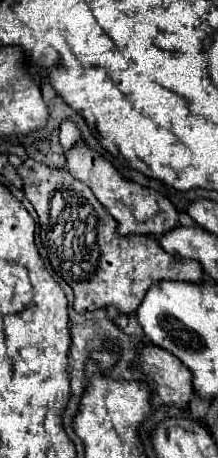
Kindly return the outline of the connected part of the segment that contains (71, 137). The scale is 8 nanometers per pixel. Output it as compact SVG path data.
M64 120L60 124L60 142L62 142L64 150L70 150L78 140L80 140L80 130L76 128L76 124L70 120Z

